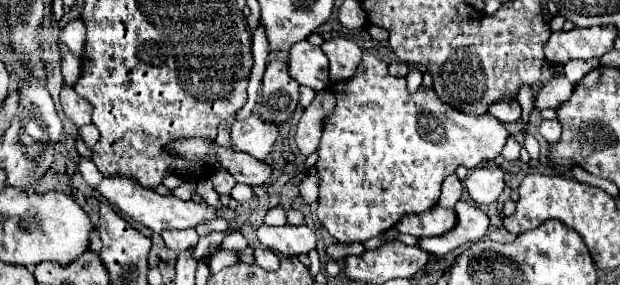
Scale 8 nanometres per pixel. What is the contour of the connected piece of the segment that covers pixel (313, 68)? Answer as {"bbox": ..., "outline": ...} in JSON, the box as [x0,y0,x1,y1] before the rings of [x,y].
{"bbox":[289,41,329,91],"outline":[[[299,41],[291,47],[289,55],[289,73],[291,77],[305,87],[323,91],[329,87],[329,59],[321,47],[309,45],[309,41]]]}

